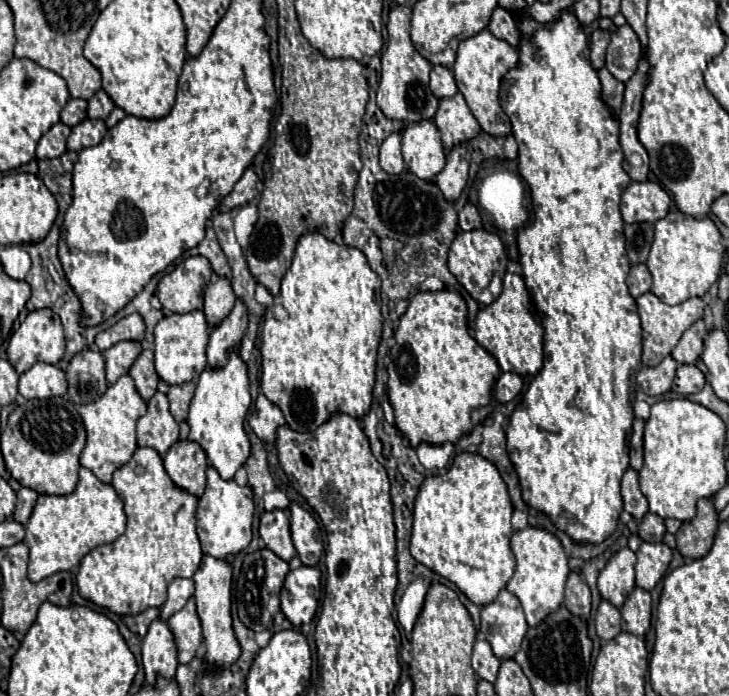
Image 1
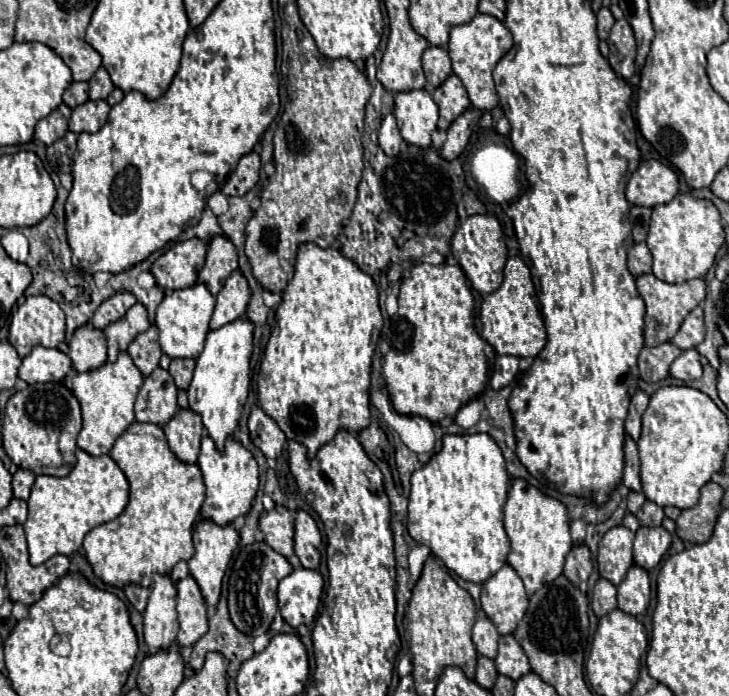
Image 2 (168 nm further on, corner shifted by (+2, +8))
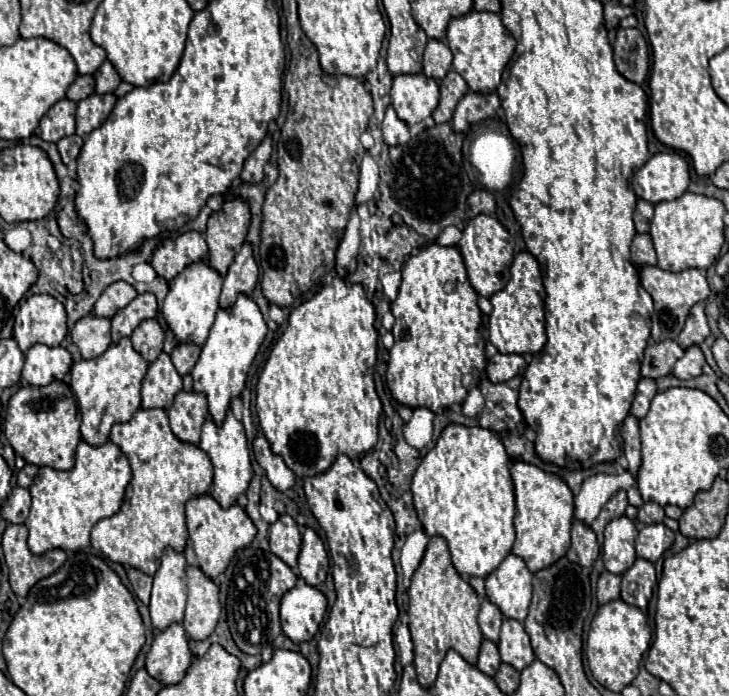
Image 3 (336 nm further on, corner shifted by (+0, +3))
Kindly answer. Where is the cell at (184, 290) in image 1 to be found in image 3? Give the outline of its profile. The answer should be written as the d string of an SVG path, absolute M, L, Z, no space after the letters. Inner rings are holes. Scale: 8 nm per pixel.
M185 232L177 238L163 240L153 252L151 266L157 276L173 282L173 278L195 262L207 260L207 242L199 232Z

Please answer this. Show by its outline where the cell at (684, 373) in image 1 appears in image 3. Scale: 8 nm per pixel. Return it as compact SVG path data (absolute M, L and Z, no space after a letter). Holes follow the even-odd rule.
M691 346L685 350L685 356L675 364L673 376L679 380L691 380L701 374L701 368L705 364L705 356L699 346Z

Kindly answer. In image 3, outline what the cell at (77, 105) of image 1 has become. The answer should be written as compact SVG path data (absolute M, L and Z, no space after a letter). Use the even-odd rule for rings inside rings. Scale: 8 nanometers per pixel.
M77 76L77 80L67 88L67 98L71 102L81 102L95 92L93 76Z

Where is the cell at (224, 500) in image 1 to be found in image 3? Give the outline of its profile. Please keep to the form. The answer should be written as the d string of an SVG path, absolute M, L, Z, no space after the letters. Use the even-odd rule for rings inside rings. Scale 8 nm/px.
M227 412L227 418L221 426L215 426L211 420L203 424L201 430L201 442L199 448L209 456L213 464L213 484L211 484L211 496L219 502L221 508L231 508L241 494L247 492L251 480L253 480L253 468L251 468L251 458L249 458L249 442L245 438L241 422L237 422L231 414Z

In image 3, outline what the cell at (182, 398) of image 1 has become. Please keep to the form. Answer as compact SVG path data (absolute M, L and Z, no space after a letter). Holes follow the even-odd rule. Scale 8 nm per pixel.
M177 344L175 346L171 360L173 360L173 366L179 372L179 376L187 376L193 370L195 362L199 360L199 352L201 352L201 348L195 344Z

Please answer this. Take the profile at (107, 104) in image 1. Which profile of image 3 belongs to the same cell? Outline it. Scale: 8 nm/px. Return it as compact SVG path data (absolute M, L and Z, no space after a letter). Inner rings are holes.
M105 60L105 64L95 72L95 82L97 82L97 88L95 88L97 94L111 94L121 84L121 78L111 66L111 62Z

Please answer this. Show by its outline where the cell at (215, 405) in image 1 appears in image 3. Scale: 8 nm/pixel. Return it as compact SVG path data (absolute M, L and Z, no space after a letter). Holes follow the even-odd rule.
M239 294L237 302L229 310L219 310L215 324L211 326L209 338L201 348L201 356L191 372L193 376L193 390L197 394L205 394L209 416L219 426L223 418L227 416L227 410L235 398L241 396L245 388L245 378L251 368L251 362L267 334L267 324L257 308L257 304L245 296Z

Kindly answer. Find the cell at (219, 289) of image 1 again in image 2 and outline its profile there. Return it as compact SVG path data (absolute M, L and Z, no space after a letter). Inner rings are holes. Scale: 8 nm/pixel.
M215 235L207 245L207 261L199 273L199 281L209 287L213 295L221 291L225 277L237 269L237 249L225 235Z

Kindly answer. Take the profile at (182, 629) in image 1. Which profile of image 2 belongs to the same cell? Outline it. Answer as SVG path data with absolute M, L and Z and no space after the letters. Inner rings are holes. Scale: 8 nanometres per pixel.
M187 575L177 583L177 613L179 613L179 635L177 643L181 647L197 643L209 629L207 603L201 595L197 581Z

